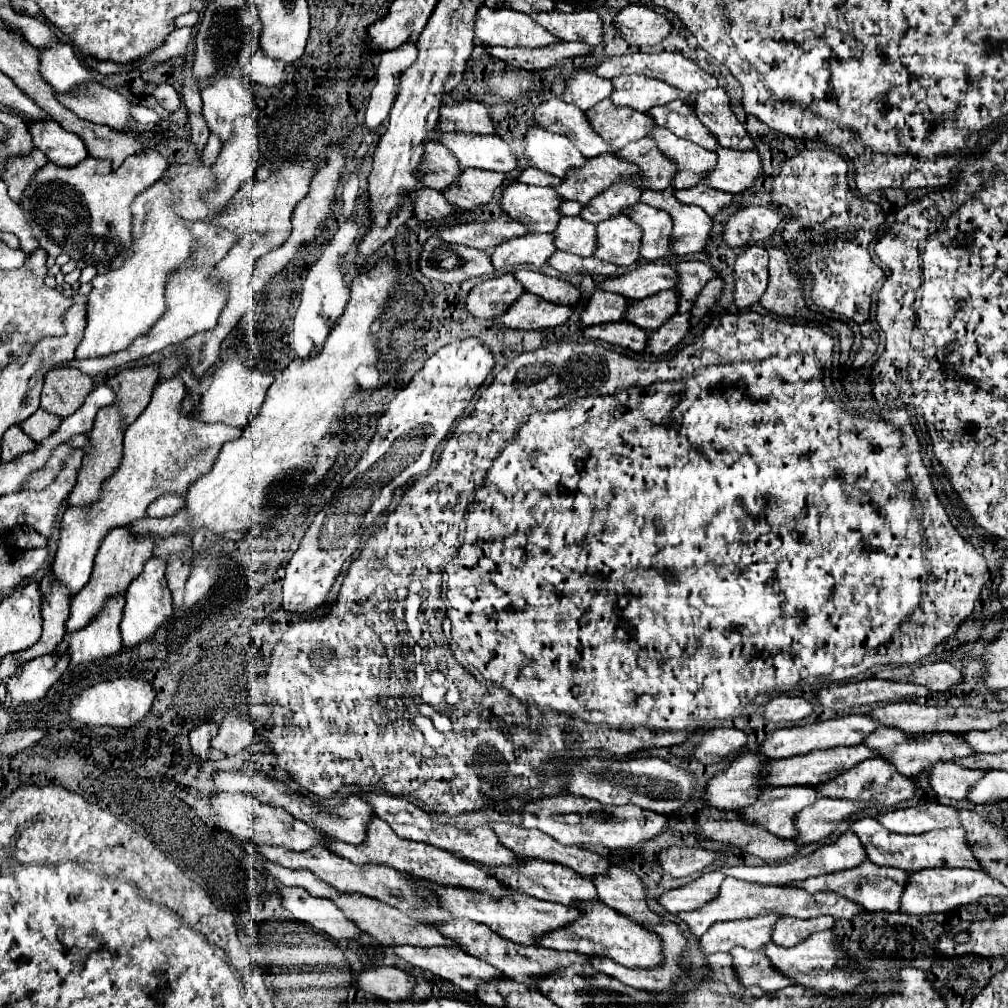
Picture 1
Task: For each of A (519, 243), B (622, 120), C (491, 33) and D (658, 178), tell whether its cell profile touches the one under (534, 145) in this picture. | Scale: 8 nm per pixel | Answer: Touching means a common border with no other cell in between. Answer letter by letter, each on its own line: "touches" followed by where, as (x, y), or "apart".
A: apart
B: apart
C: apart
D: apart

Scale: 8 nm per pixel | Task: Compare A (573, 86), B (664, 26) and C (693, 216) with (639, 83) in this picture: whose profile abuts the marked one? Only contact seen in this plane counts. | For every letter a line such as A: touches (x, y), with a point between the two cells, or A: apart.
A: touches (613, 88)
B: apart
C: apart

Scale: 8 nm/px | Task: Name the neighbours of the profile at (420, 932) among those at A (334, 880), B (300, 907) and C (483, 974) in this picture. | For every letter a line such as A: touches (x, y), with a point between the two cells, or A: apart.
A: touches (383, 902)
B: touches (348, 918)
C: touches (424, 947)

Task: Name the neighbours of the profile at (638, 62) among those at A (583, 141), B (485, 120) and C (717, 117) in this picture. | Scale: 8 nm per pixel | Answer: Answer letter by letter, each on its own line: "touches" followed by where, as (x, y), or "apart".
A: apart
B: apart
C: touches (705, 90)

